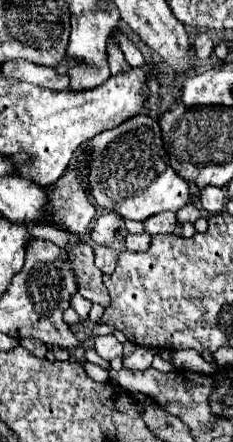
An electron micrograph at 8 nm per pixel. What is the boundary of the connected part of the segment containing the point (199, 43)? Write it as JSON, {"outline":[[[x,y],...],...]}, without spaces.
{"outline":[[[198,33],[198,35],[196,35],[194,49],[196,49],[198,59],[208,59],[208,57],[212,55],[214,47],[216,47],[216,45],[214,45],[214,41],[212,41],[212,37],[210,37],[208,33]]]}

